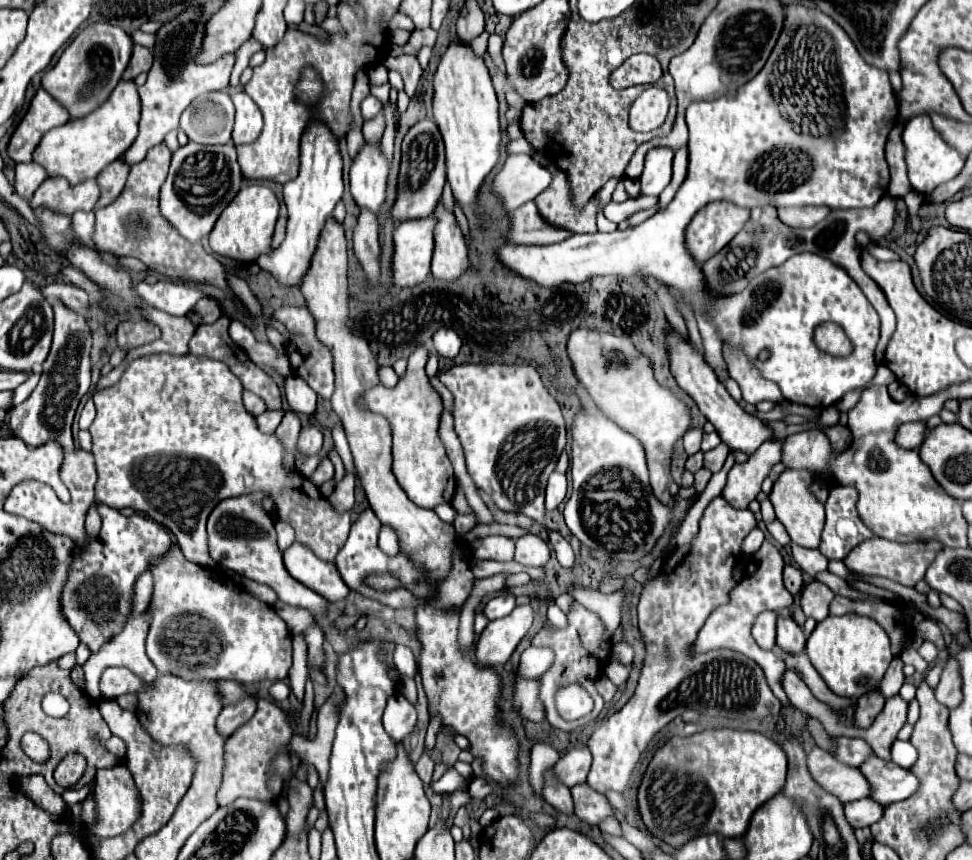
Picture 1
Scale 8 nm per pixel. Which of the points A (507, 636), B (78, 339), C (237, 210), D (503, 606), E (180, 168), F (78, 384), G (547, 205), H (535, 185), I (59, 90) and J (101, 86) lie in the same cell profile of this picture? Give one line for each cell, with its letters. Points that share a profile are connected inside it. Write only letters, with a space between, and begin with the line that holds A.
A
B F
C
D
E
G
H
I J

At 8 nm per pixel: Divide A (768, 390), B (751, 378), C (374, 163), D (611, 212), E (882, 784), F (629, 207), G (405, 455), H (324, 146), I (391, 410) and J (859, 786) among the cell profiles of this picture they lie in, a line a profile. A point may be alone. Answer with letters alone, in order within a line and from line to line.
A B
C
D F
E
G I
H
J

